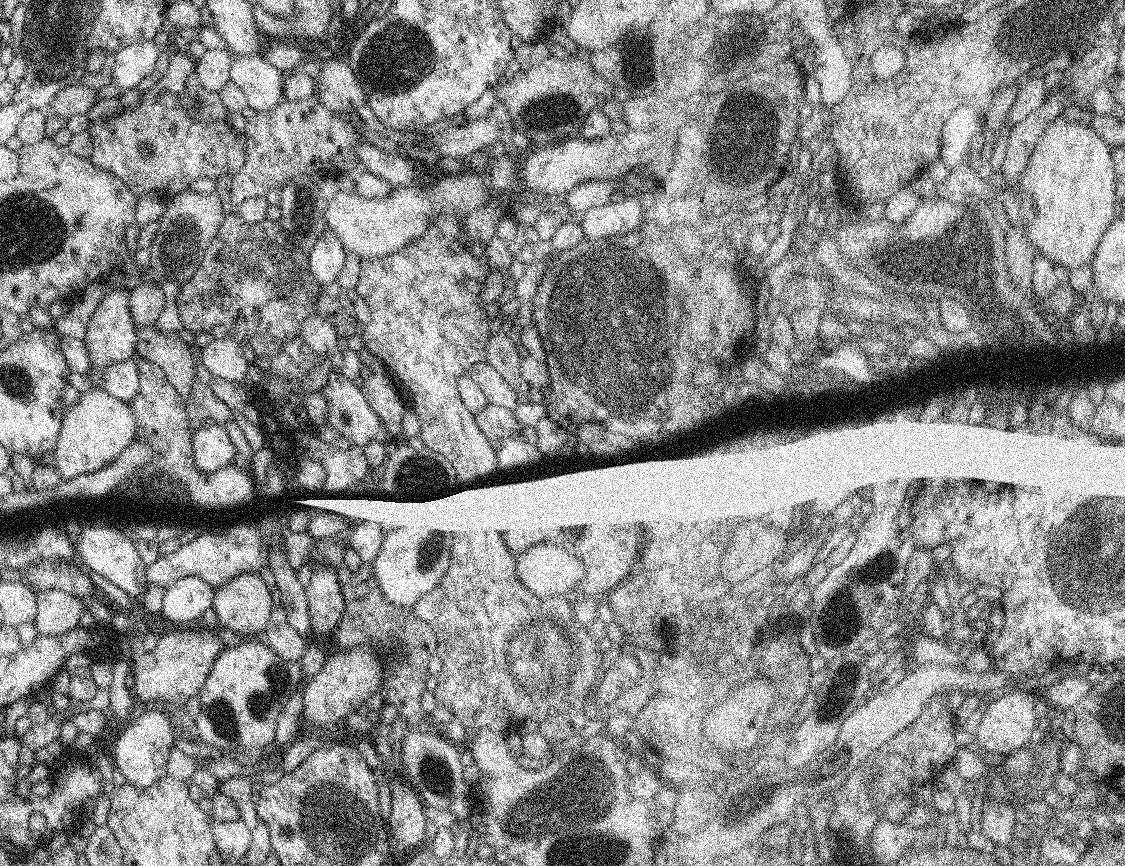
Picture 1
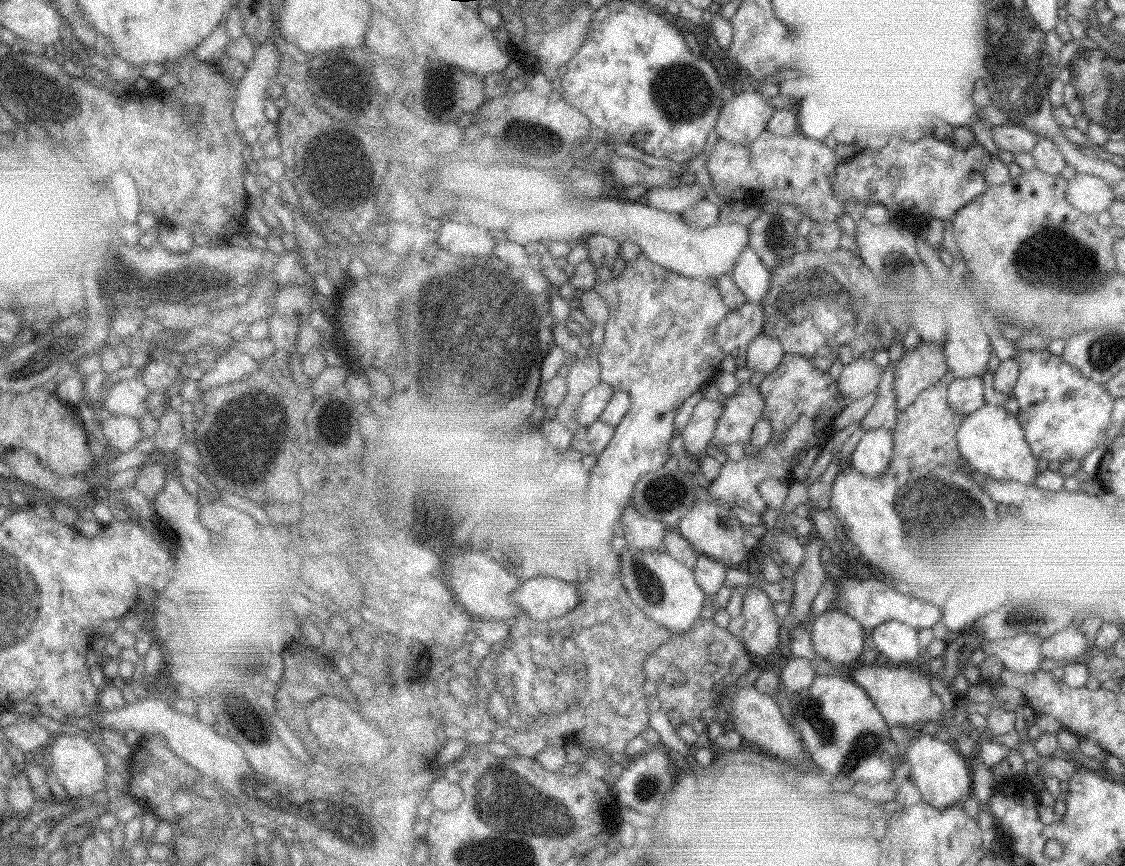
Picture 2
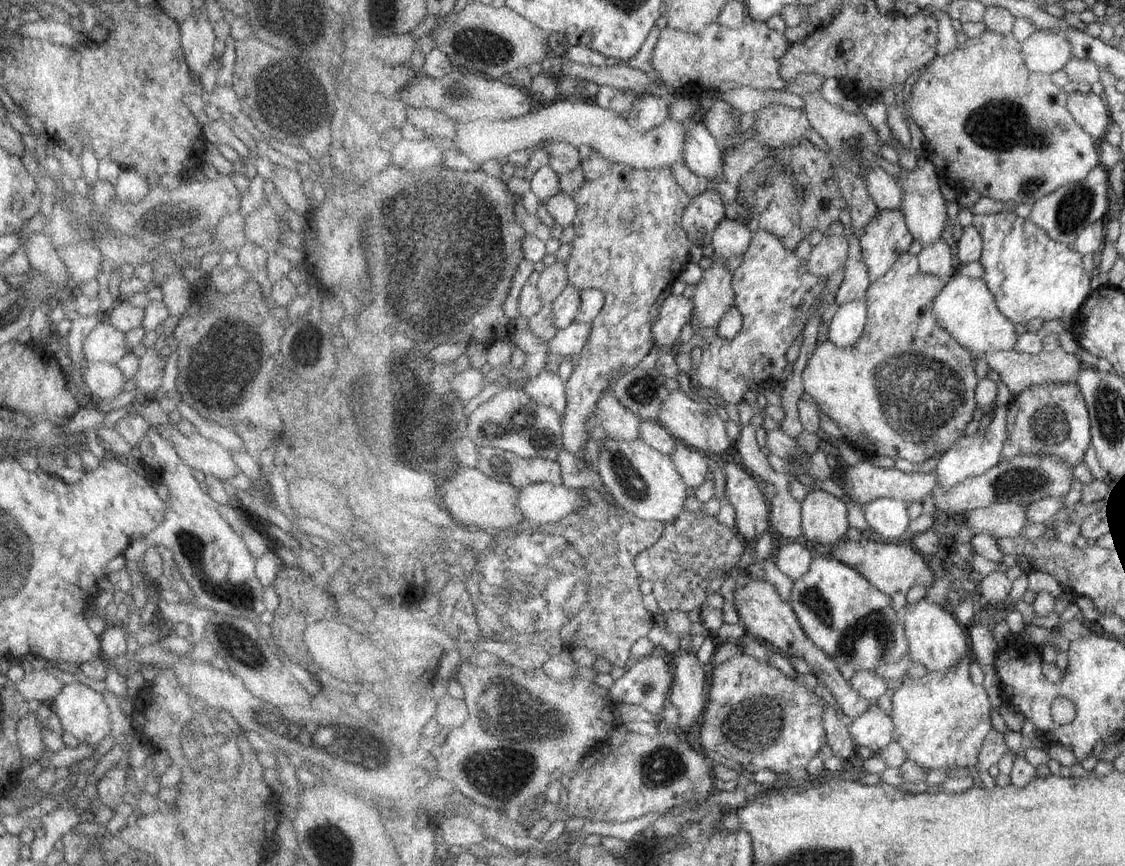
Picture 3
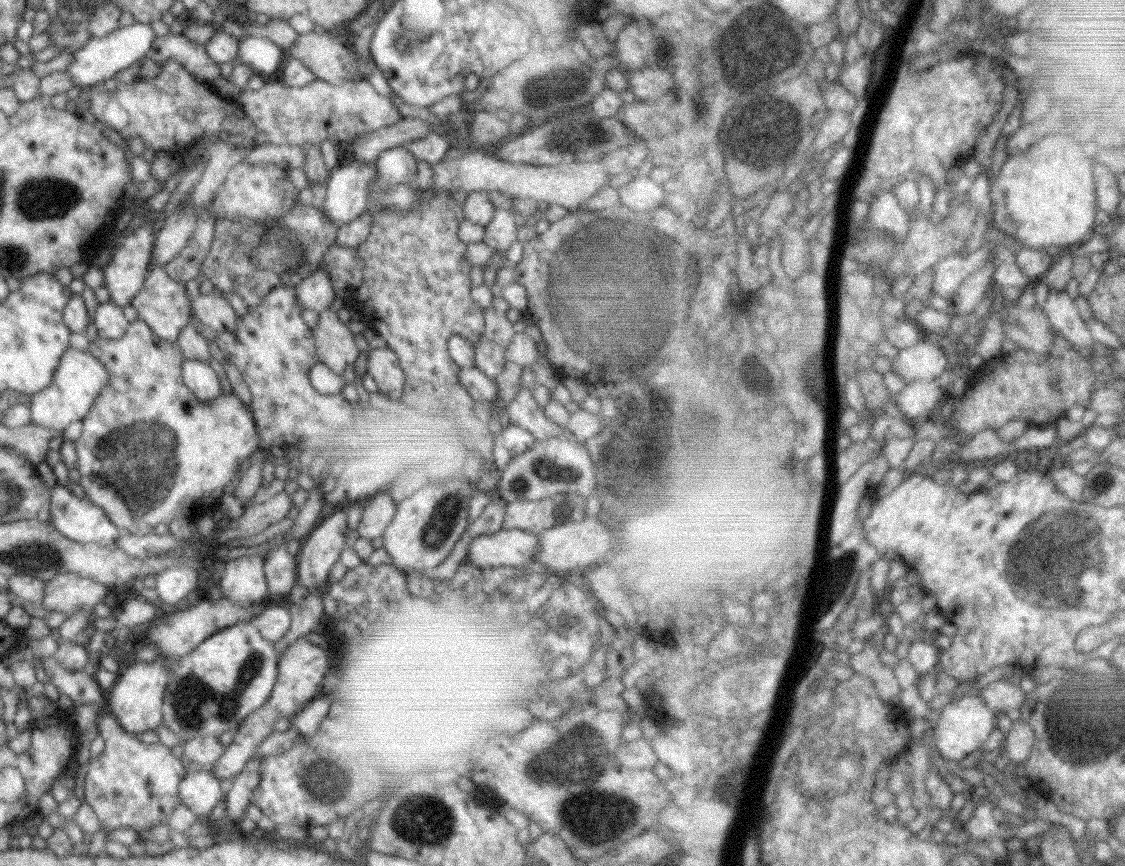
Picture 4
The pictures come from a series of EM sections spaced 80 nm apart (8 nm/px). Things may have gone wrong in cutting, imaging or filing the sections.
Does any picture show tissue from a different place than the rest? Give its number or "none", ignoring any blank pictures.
none

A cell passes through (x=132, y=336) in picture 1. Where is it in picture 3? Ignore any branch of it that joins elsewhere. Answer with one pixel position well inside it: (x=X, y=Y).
(x=925, y=206)

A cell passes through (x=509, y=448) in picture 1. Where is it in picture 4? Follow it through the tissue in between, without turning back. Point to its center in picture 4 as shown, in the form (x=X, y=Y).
(x=512, y=442)

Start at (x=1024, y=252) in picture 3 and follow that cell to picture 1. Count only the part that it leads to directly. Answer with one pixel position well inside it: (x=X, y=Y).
(x=20, y=395)

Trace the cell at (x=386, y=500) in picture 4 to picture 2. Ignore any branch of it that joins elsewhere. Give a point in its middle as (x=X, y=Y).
(x=713, y=576)

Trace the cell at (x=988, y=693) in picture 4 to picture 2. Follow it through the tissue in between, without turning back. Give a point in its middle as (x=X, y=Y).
(x=31, y=738)

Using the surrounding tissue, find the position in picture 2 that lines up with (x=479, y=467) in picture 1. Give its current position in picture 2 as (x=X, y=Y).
(x=608, y=483)

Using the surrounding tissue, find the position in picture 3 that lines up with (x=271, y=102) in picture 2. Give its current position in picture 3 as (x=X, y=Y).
(x=217, y=35)

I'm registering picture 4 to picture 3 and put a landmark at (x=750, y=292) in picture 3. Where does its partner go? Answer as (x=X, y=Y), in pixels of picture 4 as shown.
(x=299, y=349)

